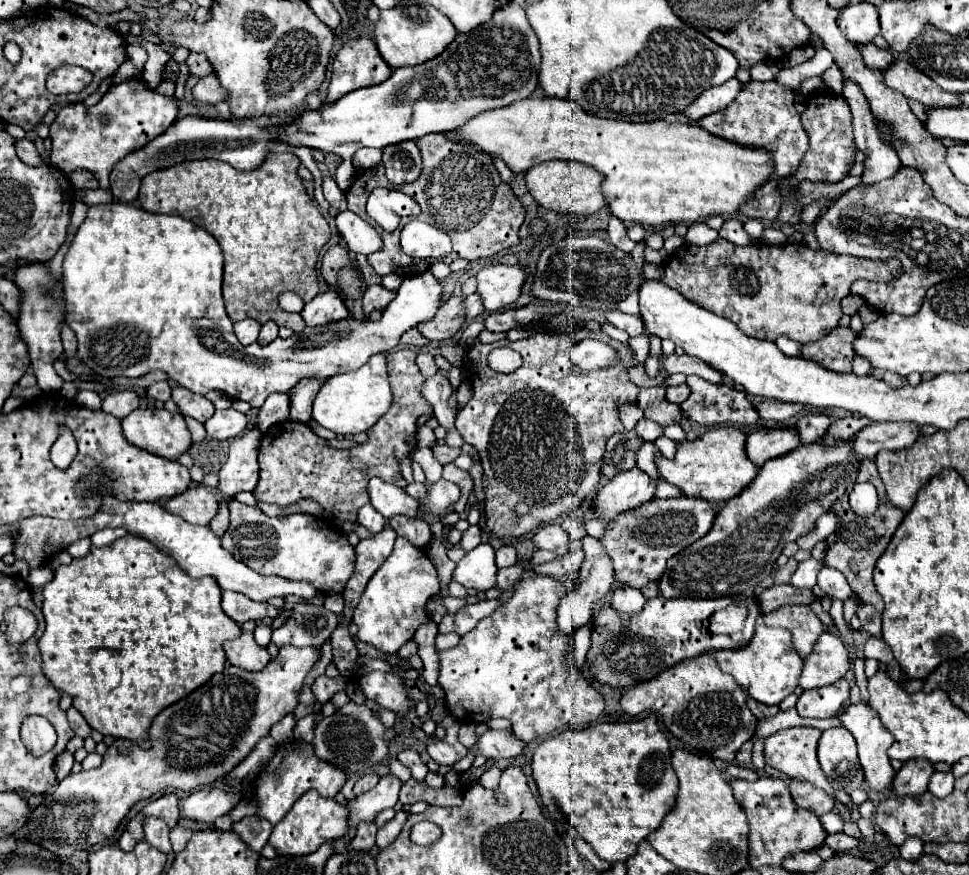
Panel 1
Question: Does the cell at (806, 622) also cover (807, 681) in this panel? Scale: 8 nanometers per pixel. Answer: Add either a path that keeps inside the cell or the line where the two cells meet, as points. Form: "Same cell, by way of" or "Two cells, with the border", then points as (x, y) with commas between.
Two cells, with the border (803, 658), (806, 658), (812, 652), (813, 646), (815, 646), (815, 642), (820, 638), (820, 635), (823, 634), (823, 632), (827, 628)

